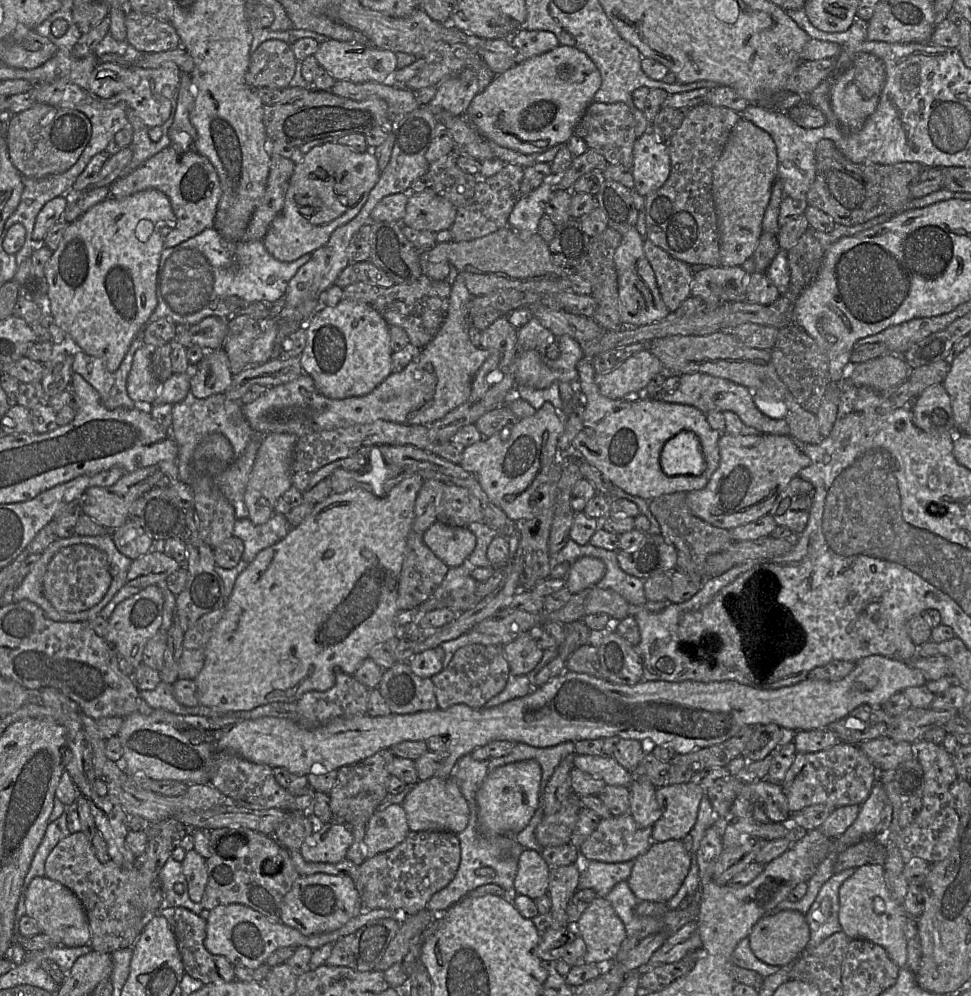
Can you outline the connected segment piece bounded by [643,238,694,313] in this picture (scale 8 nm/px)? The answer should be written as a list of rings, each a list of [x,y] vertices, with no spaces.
[[[648,238],[644,239],[643,250],[654,271],[663,302],[670,313],[674,312],[691,296],[694,269],[685,262],[673,258]]]

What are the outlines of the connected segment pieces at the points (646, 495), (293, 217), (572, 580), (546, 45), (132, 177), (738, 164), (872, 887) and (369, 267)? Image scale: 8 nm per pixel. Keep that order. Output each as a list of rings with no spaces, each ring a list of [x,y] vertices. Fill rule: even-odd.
[[[582,358],[577,363],[577,372],[585,411],[582,428],[571,443],[572,450],[577,450],[614,486],[646,500],[674,492],[700,490],[707,485],[720,464],[719,440],[722,433],[710,426],[705,413],[694,406],[664,402],[652,396],[619,400],[607,398],[595,383],[596,373],[589,358]],[[684,430],[694,432],[701,444],[706,469],[699,476],[669,476],[660,465],[665,443]]]
[[[338,143],[312,148],[295,166],[284,206],[263,238],[268,253],[281,262],[293,262],[325,245],[336,228],[359,213],[380,173],[370,149],[358,153]]]
[[[584,556],[572,564],[565,583],[572,594],[594,586],[605,574],[605,564],[602,560]]]
[[[524,28],[513,34],[509,41],[517,52],[516,64],[549,52],[560,45],[558,38],[552,32]]]
[[[172,146],[166,147],[131,173],[120,176],[108,188],[112,198],[123,198],[148,189],[159,190],[168,197],[176,223],[163,239],[164,248],[177,246],[204,229],[213,228],[220,198],[220,181],[216,169],[195,148],[178,154]]]
[[[740,118],[713,168],[712,193],[719,234],[720,265],[741,266],[753,253],[762,234],[762,221],[777,179],[777,149],[773,138]]]
[[[865,864],[856,868],[839,889],[838,920],[842,931],[850,939],[864,939],[882,946],[899,969],[906,967],[907,963],[904,929],[908,917],[903,905],[890,894],[884,881],[882,865]]]
[[[370,261],[349,264],[338,276],[335,284],[344,289],[348,285],[363,282],[383,288],[392,287],[394,281]]]

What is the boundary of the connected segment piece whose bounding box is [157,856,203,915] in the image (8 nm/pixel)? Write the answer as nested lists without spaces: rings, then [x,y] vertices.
[[[171,856],[162,867],[157,884],[165,897],[164,906],[184,907],[197,915],[203,910],[201,902],[193,902],[188,892],[183,892],[184,886],[187,888],[187,880],[182,871],[182,864]]]

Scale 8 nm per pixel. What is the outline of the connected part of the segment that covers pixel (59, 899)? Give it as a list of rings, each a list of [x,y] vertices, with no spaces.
[[[35,877],[25,895],[25,914],[37,921],[42,933],[51,937],[58,946],[77,947],[90,944],[90,927],[85,908],[79,898],[61,883],[44,877]]]

